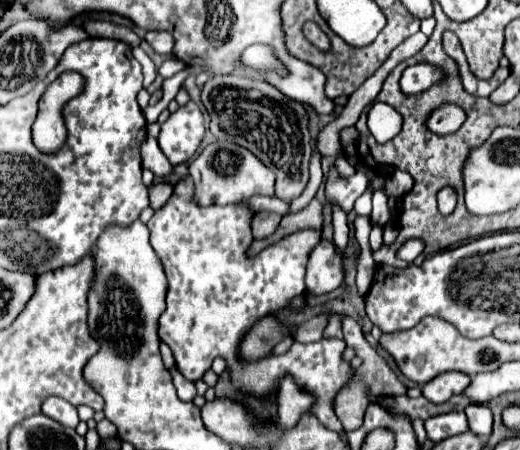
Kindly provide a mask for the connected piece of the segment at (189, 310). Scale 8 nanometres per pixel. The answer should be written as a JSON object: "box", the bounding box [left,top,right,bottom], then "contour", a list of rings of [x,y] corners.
{"box":[147,178,353,430],"contour":[[[191,178],[181,180],[175,186],[175,192],[169,198],[169,202],[161,210],[155,212],[147,228],[151,232],[151,246],[157,252],[169,280],[167,310],[163,312],[159,320],[159,338],[171,348],[177,370],[191,382],[195,380],[195,376],[203,376],[205,370],[211,368],[213,358],[217,356],[223,356],[227,360],[233,384],[241,392],[251,392],[255,396],[265,396],[277,390],[279,380],[285,376],[285,372],[291,372],[291,376],[295,378],[299,386],[303,386],[305,390],[317,396],[317,402],[309,408],[309,412],[313,412],[327,428],[343,430],[339,418],[333,412],[333,398],[347,384],[347,380],[353,374],[353,368],[349,362],[341,360],[339,352],[315,352],[315,368],[291,368],[291,364],[295,364],[295,356],[303,356],[303,352],[285,352],[283,356],[267,356],[257,362],[241,362],[235,356],[239,340],[259,318],[271,314],[273,310],[285,308],[293,296],[299,296],[305,292],[305,268],[307,268],[309,252],[321,240],[319,230],[301,230],[283,238],[279,244],[267,246],[256,256],[248,257],[245,250],[249,248],[253,240],[251,226],[249,226],[251,218],[253,218],[253,212],[243,204],[207,206],[207,208],[195,204]]]}

